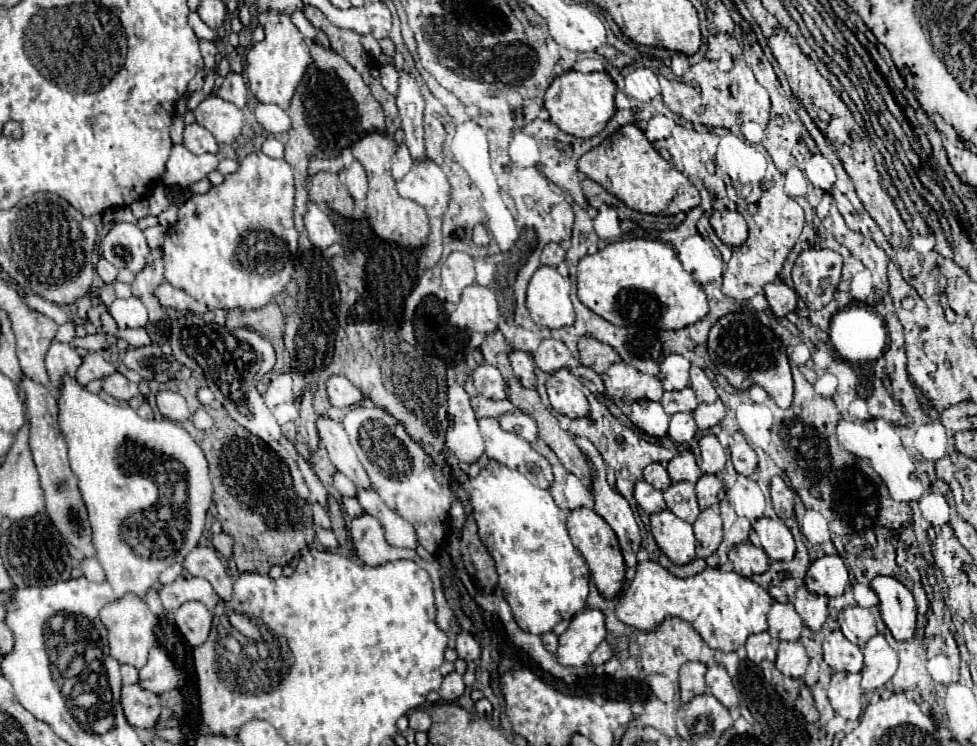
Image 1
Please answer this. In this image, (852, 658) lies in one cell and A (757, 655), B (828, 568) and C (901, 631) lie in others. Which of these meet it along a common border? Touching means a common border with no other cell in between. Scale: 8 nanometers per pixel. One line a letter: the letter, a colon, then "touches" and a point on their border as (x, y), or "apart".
A: apart
B: apart
C: apart

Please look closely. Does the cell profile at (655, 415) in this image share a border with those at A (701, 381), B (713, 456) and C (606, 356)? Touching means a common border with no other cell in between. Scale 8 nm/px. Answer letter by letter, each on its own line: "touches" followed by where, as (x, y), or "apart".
A: apart
B: apart
C: apart

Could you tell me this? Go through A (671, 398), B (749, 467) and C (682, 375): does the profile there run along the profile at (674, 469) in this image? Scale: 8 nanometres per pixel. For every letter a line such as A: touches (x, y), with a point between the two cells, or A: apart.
A: apart
B: apart
C: apart

